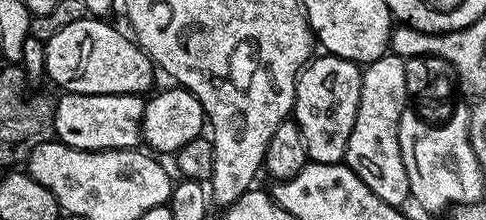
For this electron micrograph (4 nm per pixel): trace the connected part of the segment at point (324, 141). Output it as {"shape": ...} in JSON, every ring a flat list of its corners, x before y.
{"shape":[[317,55,297,76,291,117,297,122,299,131,303,131,303,144,307,147,310,161,332,165,344,162,363,87,361,70,358,62,332,55]]}

